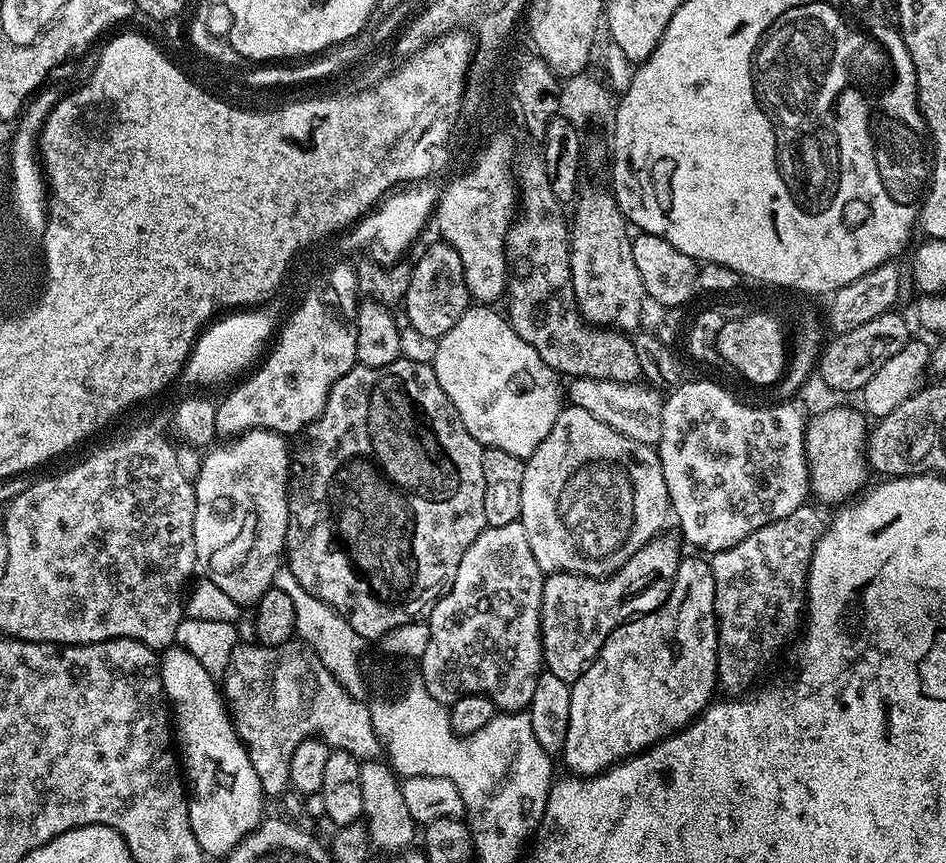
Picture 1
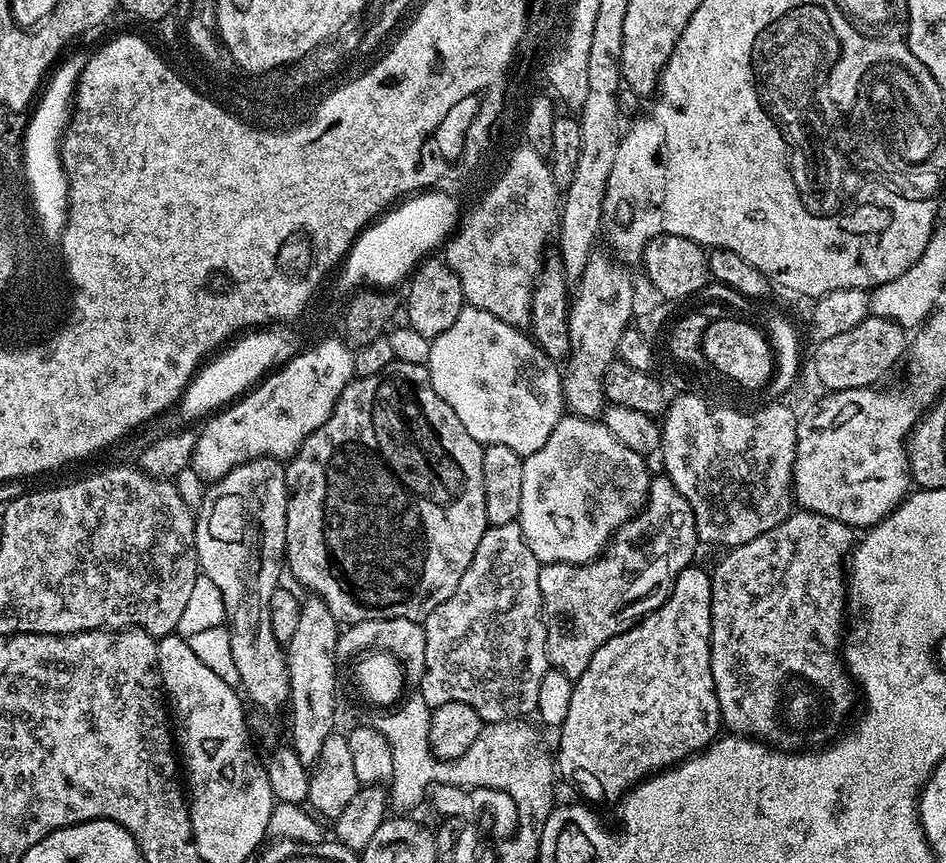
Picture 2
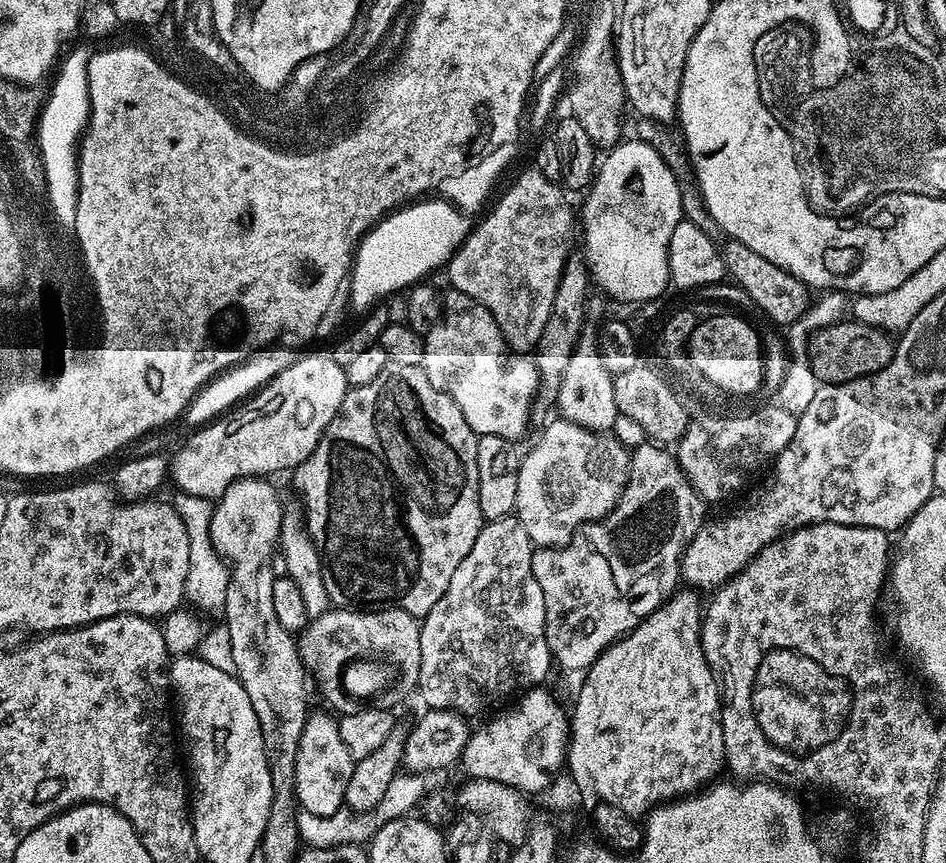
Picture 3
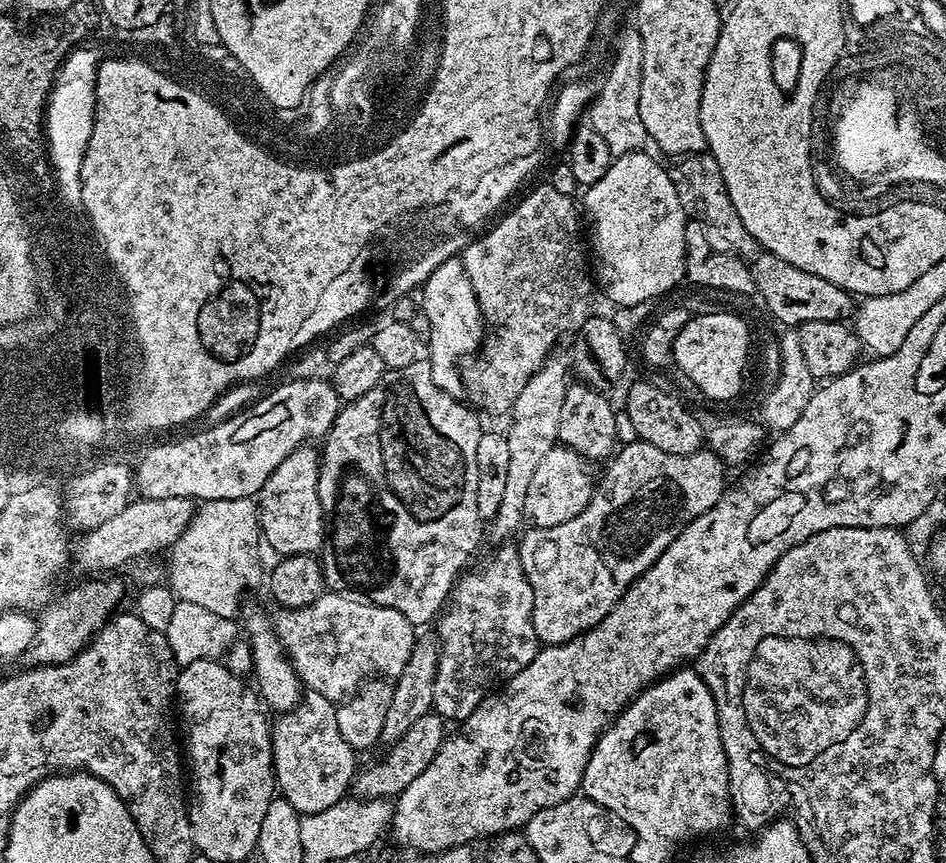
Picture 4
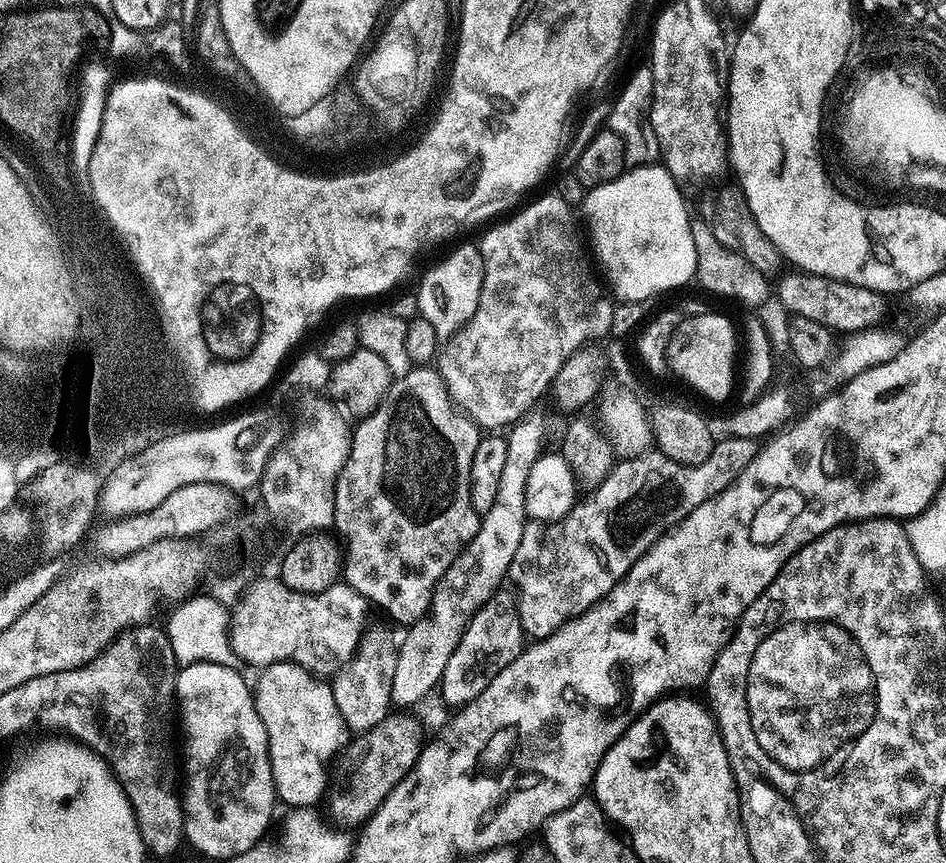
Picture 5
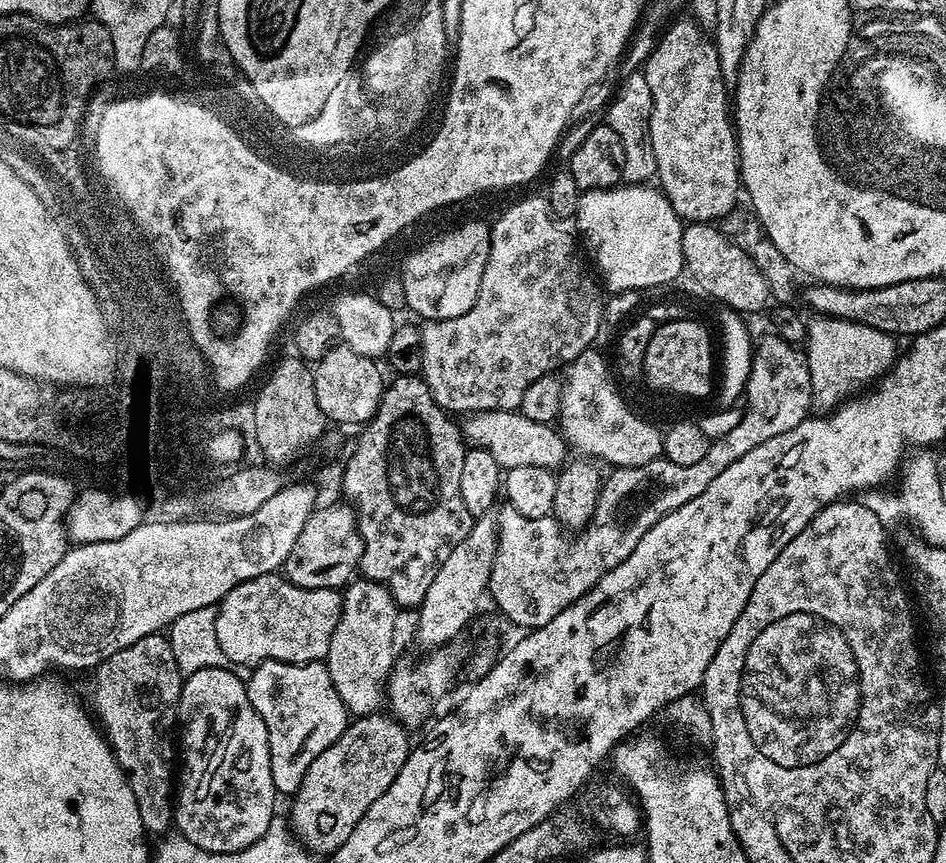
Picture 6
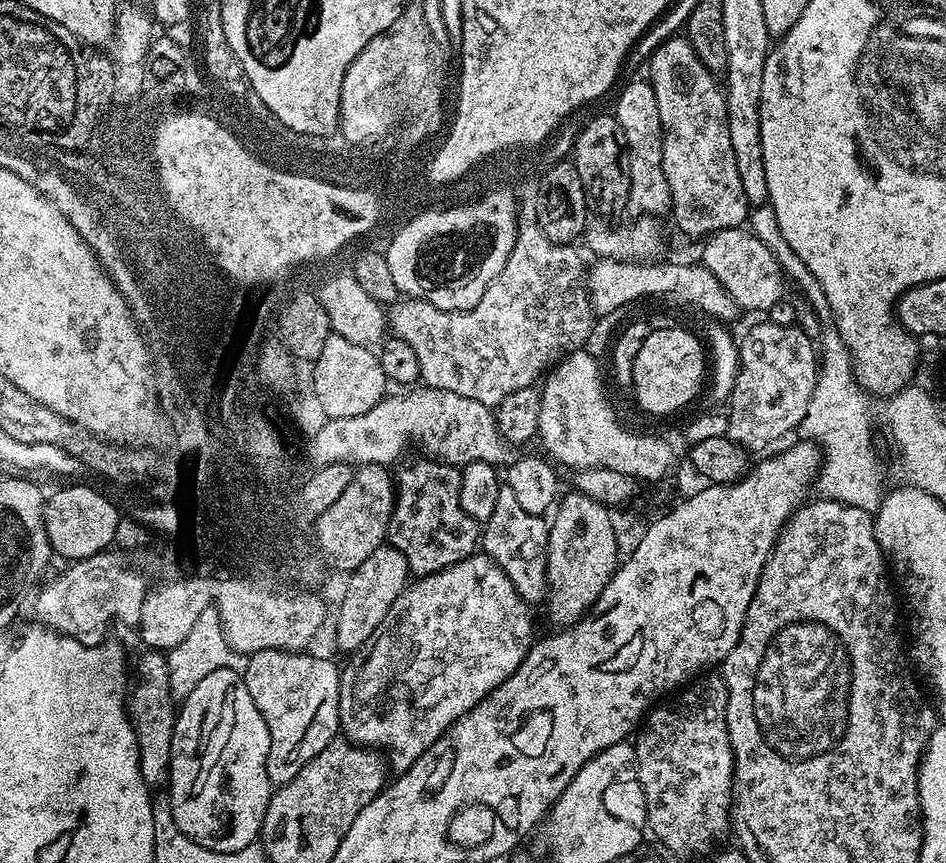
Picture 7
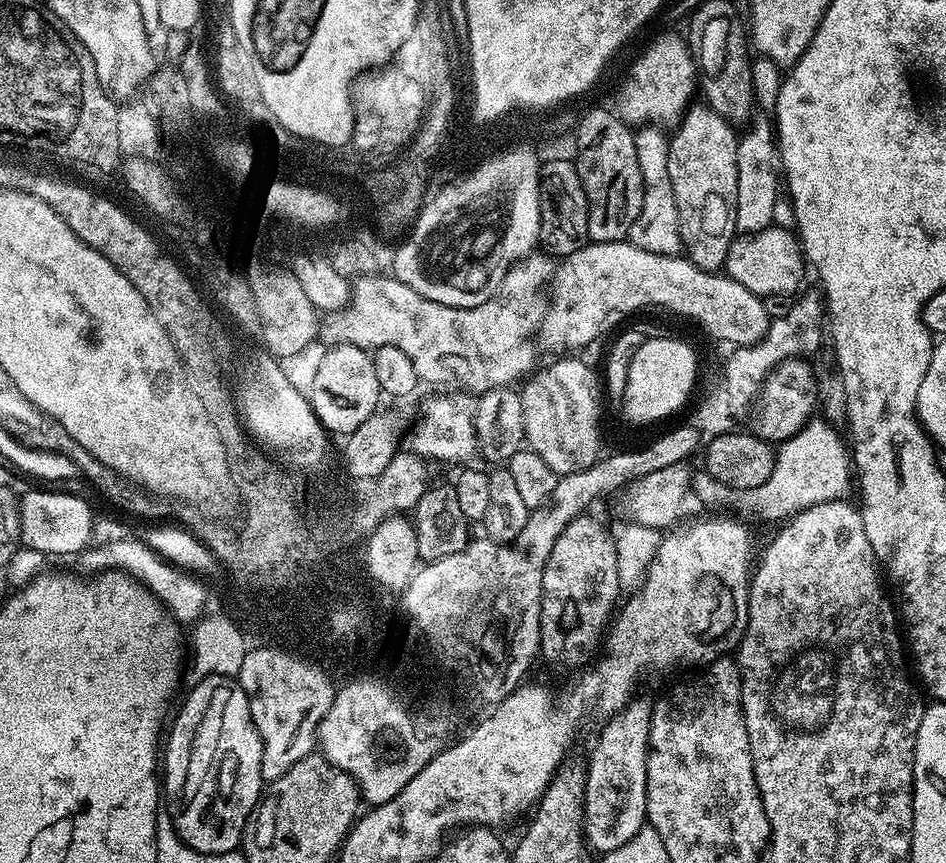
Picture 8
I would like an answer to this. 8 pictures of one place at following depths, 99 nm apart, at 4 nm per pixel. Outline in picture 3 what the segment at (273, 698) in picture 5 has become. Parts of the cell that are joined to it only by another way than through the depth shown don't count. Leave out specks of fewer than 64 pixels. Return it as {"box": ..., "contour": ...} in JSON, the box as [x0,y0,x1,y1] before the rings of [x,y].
{"box":[294,711,354,816],"contour":[[[313,711],[304,723],[302,738],[298,742],[298,756],[294,762],[296,804],[315,816],[329,816],[345,807],[346,785],[350,783],[354,763],[350,750],[346,750],[346,742],[342,742],[337,717],[324,712]]]}

